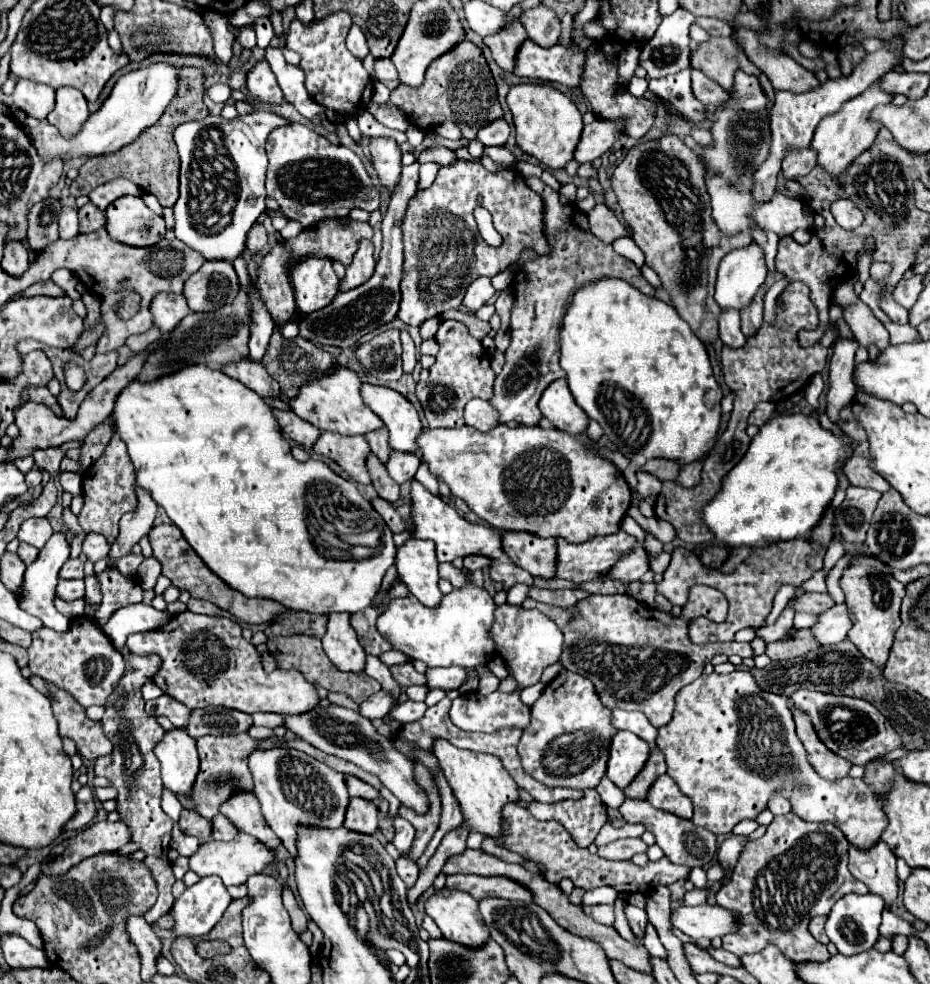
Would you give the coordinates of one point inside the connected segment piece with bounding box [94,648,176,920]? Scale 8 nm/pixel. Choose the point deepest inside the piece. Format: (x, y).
(133, 769)

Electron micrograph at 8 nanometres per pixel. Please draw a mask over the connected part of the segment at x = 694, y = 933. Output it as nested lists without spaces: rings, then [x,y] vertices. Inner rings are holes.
[[[710,904],[700,906],[678,906],[670,914],[670,922],[674,928],[682,930],[690,938],[716,938],[736,930],[736,922],[732,920],[730,910]]]

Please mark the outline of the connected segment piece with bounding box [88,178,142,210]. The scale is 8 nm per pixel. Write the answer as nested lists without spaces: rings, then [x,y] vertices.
[[[118,178],[118,180],[106,182],[106,184],[98,186],[98,188],[94,188],[88,196],[90,196],[90,202],[92,202],[92,204],[96,204],[100,210],[106,210],[108,204],[112,204],[116,198],[126,196],[126,194],[140,196],[142,190],[140,190],[134,182],[130,182],[130,180],[126,180],[126,178]]]

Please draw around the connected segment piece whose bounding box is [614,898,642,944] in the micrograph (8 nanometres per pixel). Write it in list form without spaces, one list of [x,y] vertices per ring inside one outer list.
[[[617,898],[614,903],[614,928],[616,928],[616,932],[618,932],[620,936],[624,936],[624,938],[626,938],[628,942],[632,942],[632,944],[640,944],[642,940],[640,940],[638,936],[634,936],[634,932],[630,930],[628,920],[626,920],[626,916],[624,916],[624,902],[626,902],[626,900],[622,900],[622,898]]]

